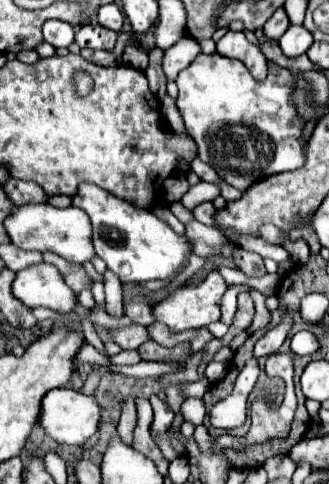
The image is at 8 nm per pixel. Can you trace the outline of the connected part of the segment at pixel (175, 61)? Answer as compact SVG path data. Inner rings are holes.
M181 38L171 48L165 50L163 56L163 70L169 80L175 80L175 76L187 68L197 56L201 54L201 46L193 38Z

